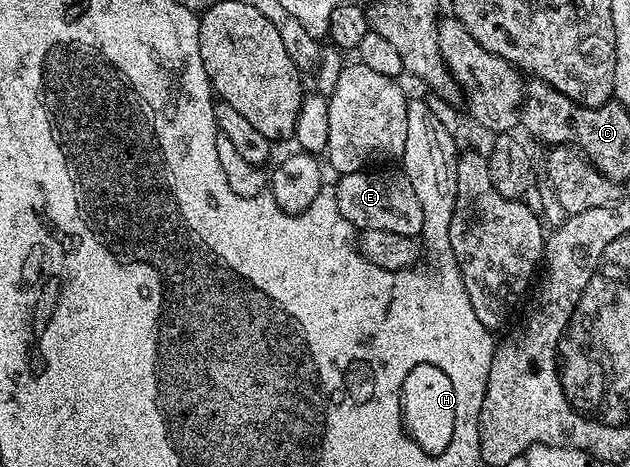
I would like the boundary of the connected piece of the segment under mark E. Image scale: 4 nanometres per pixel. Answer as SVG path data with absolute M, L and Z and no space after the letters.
M376 170L344 173L337 177L338 185L333 185L332 191L336 206L340 206L340 214L344 214L344 218L358 230L392 230L392 234L421 237L424 210L420 210L420 198L416 198L416 190L412 190L412 182L408 182L406 173L401 170L372 171Z

